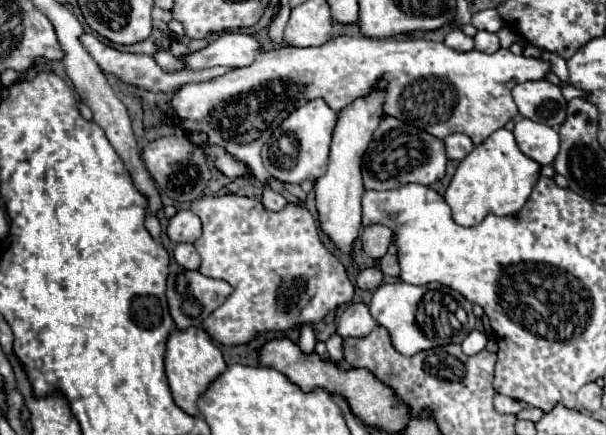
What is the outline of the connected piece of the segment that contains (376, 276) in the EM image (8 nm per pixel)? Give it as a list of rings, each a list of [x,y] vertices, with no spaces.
[[[366,268],[366,270],[362,270],[360,274],[358,274],[358,278],[356,278],[356,286],[360,288],[360,290],[376,290],[378,286],[380,286],[380,282],[382,282],[382,272],[378,270],[378,268]]]

